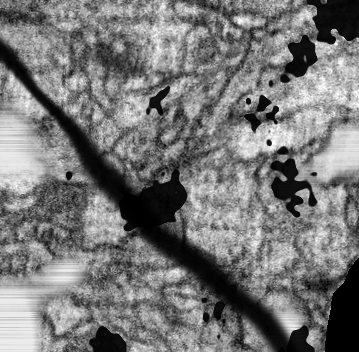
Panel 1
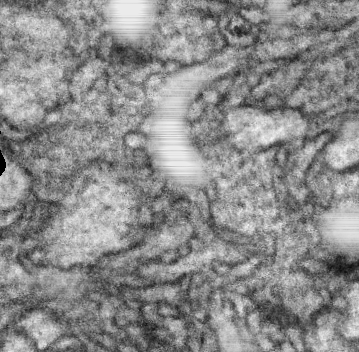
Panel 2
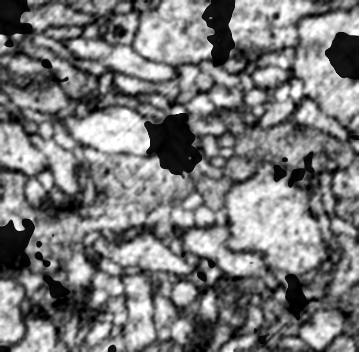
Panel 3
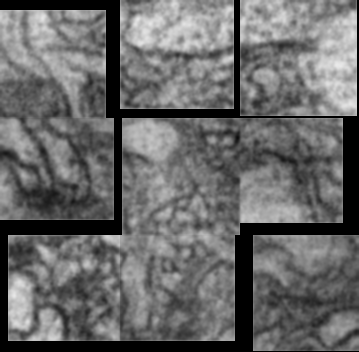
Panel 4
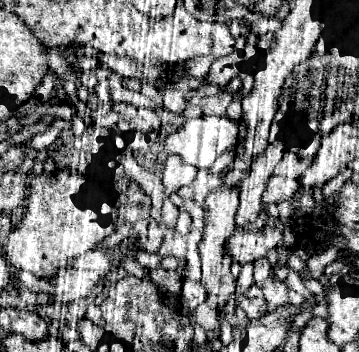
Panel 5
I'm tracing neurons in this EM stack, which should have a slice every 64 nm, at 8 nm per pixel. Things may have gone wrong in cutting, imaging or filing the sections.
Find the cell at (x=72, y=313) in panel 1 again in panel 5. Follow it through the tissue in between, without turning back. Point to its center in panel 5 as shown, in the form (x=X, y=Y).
(x=31, y=326)

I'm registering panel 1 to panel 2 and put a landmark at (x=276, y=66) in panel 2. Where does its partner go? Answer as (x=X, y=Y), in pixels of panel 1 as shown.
(x=266, y=75)

